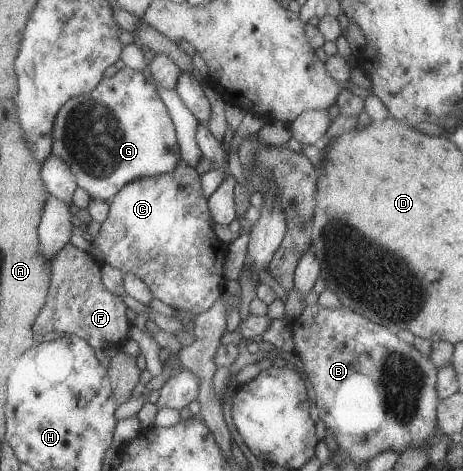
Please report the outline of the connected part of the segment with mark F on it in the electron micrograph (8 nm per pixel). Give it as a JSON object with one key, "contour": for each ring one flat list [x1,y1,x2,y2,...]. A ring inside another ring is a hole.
{"contour":[[66,243,52,255,50,265,48,295,38,317,32,323,33,333,38,338,52,331,74,334,87,341,95,351,106,346,121,347,129,339,127,331,131,324,124,315,125,304,122,298,106,290,100,281,99,261,88,251]]}

